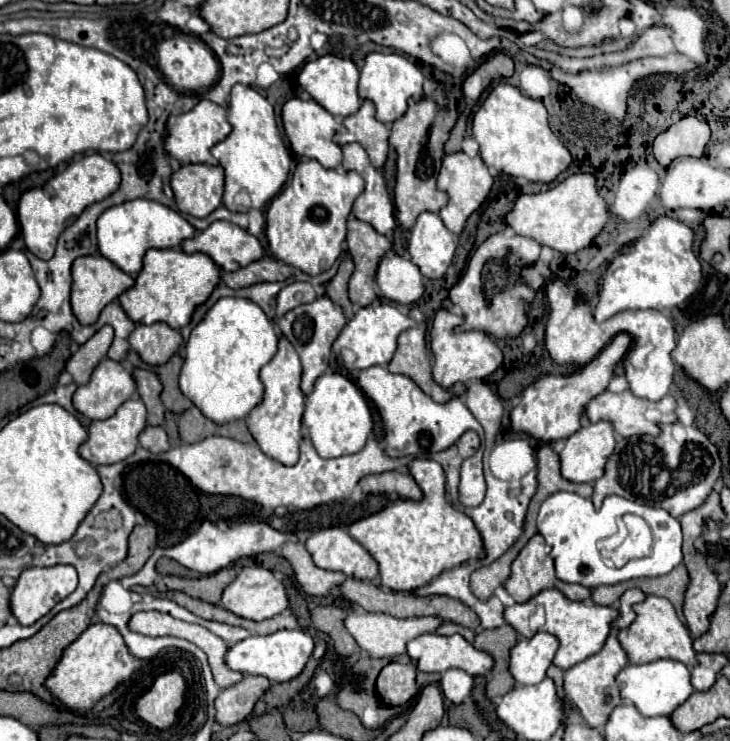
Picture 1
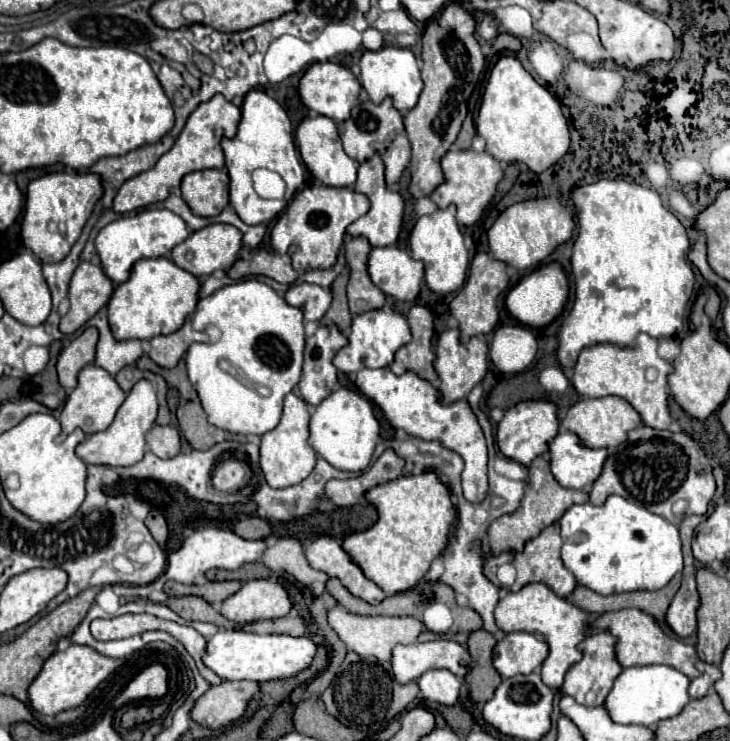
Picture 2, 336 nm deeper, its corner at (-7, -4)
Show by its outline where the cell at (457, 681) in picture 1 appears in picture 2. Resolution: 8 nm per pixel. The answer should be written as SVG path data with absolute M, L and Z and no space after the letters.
M432 669L418 679L418 687L426 701L440 705L454 705L458 701L462 679L446 669Z

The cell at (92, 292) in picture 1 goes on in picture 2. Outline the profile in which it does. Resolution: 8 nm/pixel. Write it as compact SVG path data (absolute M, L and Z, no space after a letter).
M82 261L70 281L70 311L60 319L60 331L64 335L72 335L74 331L78 331L108 303L112 291L112 281L104 275L102 267L90 261Z

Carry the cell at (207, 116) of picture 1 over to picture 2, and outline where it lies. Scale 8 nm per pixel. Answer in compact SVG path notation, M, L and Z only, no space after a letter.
M214 95L210 101L200 103L196 107L196 111L188 117L188 121L186 121L180 137L172 145L172 149L168 153L164 153L150 171L128 179L118 189L114 203L112 203L112 209L116 213L128 213L128 211L164 201L170 195L170 189L178 187L186 173L192 173L198 169L222 169L224 167L224 153L220 147L220 139L224 137L224 133L236 133L240 117L242 117L240 107L226 101L224 95Z

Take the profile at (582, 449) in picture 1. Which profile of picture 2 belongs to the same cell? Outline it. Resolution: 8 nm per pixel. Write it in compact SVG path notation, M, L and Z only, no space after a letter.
M560 431L548 449L552 475L566 489L590 487L606 461L606 449L582 447L578 435L570 431Z

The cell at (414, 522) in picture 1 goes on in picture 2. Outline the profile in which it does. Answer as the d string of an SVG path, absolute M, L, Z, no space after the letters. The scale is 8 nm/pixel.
M420 473L376 485L366 491L366 499L376 507L378 521L372 529L346 537L342 547L384 593L406 591L424 577L434 557L446 547L450 525L456 519L450 493L436 473Z

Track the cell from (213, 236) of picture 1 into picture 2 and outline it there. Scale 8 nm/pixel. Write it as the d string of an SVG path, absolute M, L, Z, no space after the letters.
M214 223L214 225L208 225L200 231L194 231L190 233L190 237L182 243L178 243L174 249L172 249L172 261L186 269L188 273L196 275L196 277L202 277L202 275L210 275L218 269L222 271L228 271L234 261L238 259L238 253L240 253L240 247L242 247L242 233L234 227L234 225L224 225L224 223Z

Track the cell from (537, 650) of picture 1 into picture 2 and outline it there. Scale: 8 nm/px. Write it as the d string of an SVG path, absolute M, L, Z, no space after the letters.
M526 631L508 633L494 647L492 663L502 679L528 675L536 671L548 655L548 645L542 637Z

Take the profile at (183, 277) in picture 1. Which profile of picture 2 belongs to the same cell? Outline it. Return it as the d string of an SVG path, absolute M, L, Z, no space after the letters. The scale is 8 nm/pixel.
M140 259L134 263L130 279L120 283L108 301L108 321L114 339L152 339L160 333L174 333L190 317L198 303L200 283L192 273L178 269L172 259Z

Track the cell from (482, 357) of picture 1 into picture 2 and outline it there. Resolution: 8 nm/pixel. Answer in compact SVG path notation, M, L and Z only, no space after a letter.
M446 329L440 333L440 339L436 343L436 361L434 369L440 377L440 401L442 403L454 403L458 399L464 399L476 383L480 383L488 371L488 345L480 337L472 337L466 345L458 341L458 329Z

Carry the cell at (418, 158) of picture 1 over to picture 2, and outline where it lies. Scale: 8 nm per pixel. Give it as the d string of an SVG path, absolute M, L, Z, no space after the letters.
M450 3L436 19L428 23L422 33L422 81L424 89L416 107L404 117L406 135L412 143L412 183L410 193L414 199L430 195L442 181L440 159L456 141L462 121L468 111L468 97L484 69L484 53L474 35L476 19L462 3Z

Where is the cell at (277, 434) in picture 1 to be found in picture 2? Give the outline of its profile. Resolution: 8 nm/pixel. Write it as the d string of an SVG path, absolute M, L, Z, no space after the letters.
M288 393L284 399L284 411L278 427L262 435L262 443L260 443L260 467L270 487L284 489L304 481L312 473L316 465L316 451L308 443L308 421L310 421L310 413L304 399L300 399L294 393Z

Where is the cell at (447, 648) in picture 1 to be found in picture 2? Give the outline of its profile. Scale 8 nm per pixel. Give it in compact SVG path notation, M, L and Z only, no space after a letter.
M428 641L428 643L410 643L396 645L392 649L392 671L398 683L416 681L422 673L430 669L448 669L458 677L464 677L472 659L470 653L456 641Z

